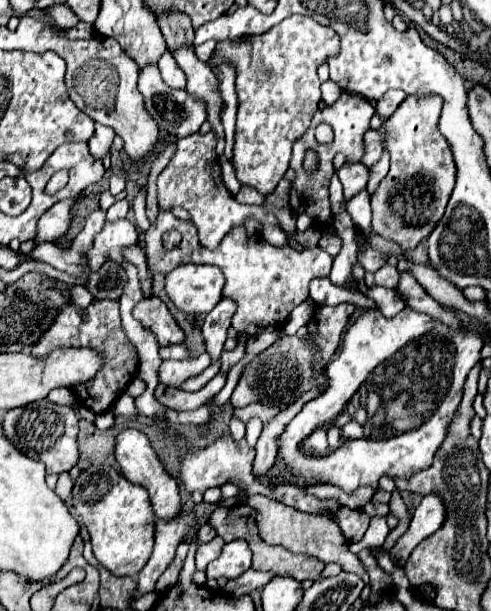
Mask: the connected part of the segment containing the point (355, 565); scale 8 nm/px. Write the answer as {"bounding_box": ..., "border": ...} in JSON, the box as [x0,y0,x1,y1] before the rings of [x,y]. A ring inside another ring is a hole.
{"bounding_box":[246,496,369,584],"border":[[[250,496],[246,500],[248,506],[252,506],[256,512],[258,512],[258,530],[262,532],[262,540],[266,540],[268,544],[278,544],[278,546],[284,546],[296,554],[308,554],[308,556],[314,556],[318,560],[322,560],[324,564],[340,564],[344,572],[350,572],[350,574],[356,574],[356,576],[362,578],[366,584],[369,583],[369,576],[364,566],[360,564],[358,556],[352,554],[348,550],[348,542],[346,538],[342,536],[342,530],[340,526],[328,518],[328,516],[312,516],[312,514],[304,514],[292,506],[286,506],[282,502],[276,502],[276,500],[270,500],[266,496]]]}

